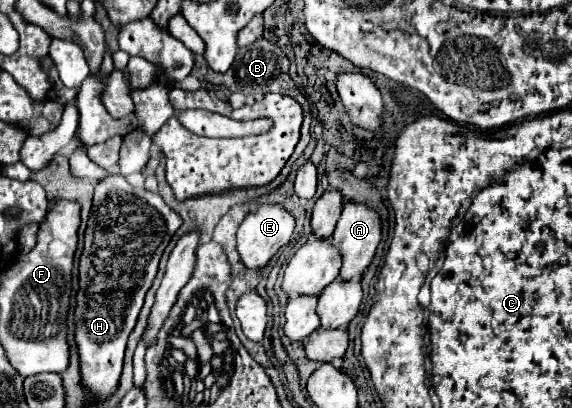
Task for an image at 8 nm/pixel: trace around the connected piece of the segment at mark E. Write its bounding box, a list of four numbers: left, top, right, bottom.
[238,205,294,269]

